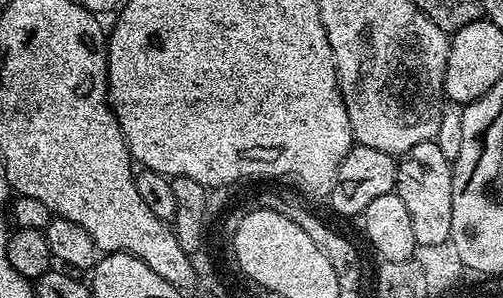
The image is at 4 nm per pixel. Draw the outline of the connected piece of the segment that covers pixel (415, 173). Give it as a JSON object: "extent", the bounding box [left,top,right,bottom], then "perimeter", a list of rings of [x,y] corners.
{"extent":[396,140,454,246],"perimeter":[[[433,140],[416,143],[416,147],[412,147],[407,153],[401,154],[397,158],[397,162],[398,183],[396,192],[400,195],[400,199],[404,199],[404,207],[412,219],[412,235],[415,246],[435,246],[448,241],[452,231],[452,179],[454,178],[451,161],[444,159],[444,151],[440,151],[440,147]]]}

